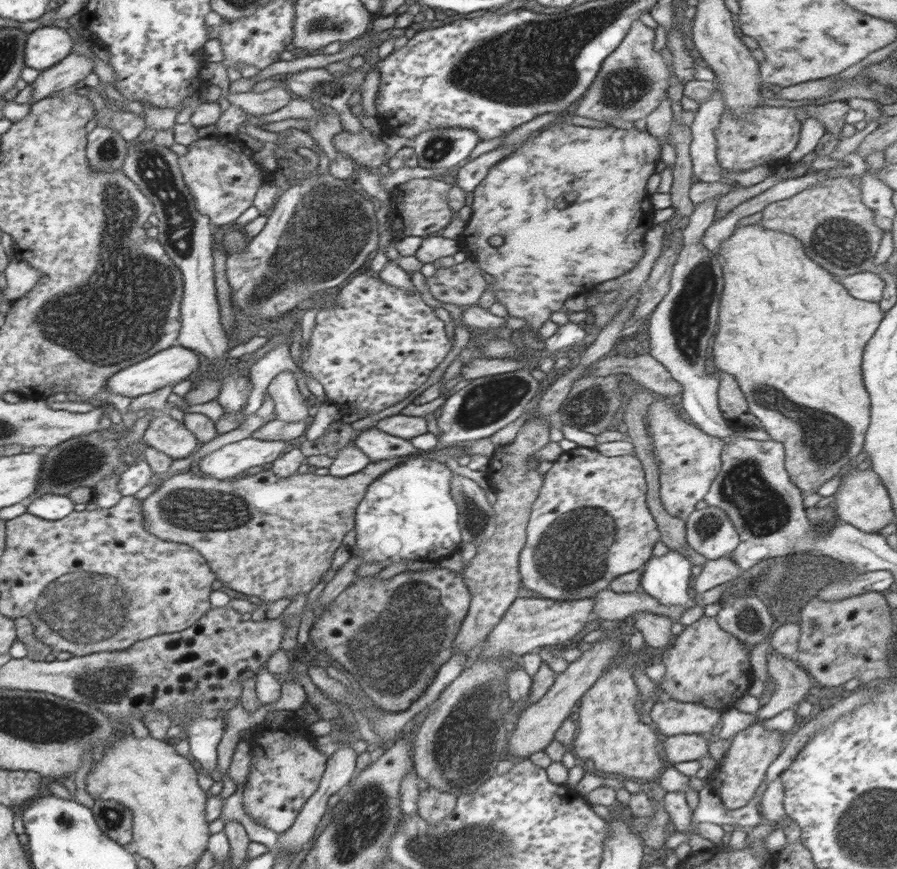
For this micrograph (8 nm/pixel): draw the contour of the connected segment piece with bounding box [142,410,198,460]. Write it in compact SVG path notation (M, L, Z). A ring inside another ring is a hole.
M165 410L164 414L151 420L142 439L148 447L167 454L173 460L186 458L198 442L191 430Z

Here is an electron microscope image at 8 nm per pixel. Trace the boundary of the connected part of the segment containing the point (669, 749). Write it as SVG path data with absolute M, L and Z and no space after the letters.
M674 734L662 737L661 750L668 765L700 760L708 754L710 741L701 734Z

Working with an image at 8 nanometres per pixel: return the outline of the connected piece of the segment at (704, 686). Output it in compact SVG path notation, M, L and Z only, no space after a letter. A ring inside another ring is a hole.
M703 615L698 621L688 625L676 636L673 645L661 653L661 664L666 668L666 675L660 681L661 688L670 694L672 699L680 702L702 703L724 712L733 707L734 702L748 690L753 679L746 644L726 632L715 617Z

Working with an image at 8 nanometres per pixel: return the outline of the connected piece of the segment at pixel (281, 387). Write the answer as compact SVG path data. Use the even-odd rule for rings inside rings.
M285 370L277 374L268 385L267 393L274 401L277 418L286 422L306 420L308 407L303 403L302 394L296 385L298 372Z

